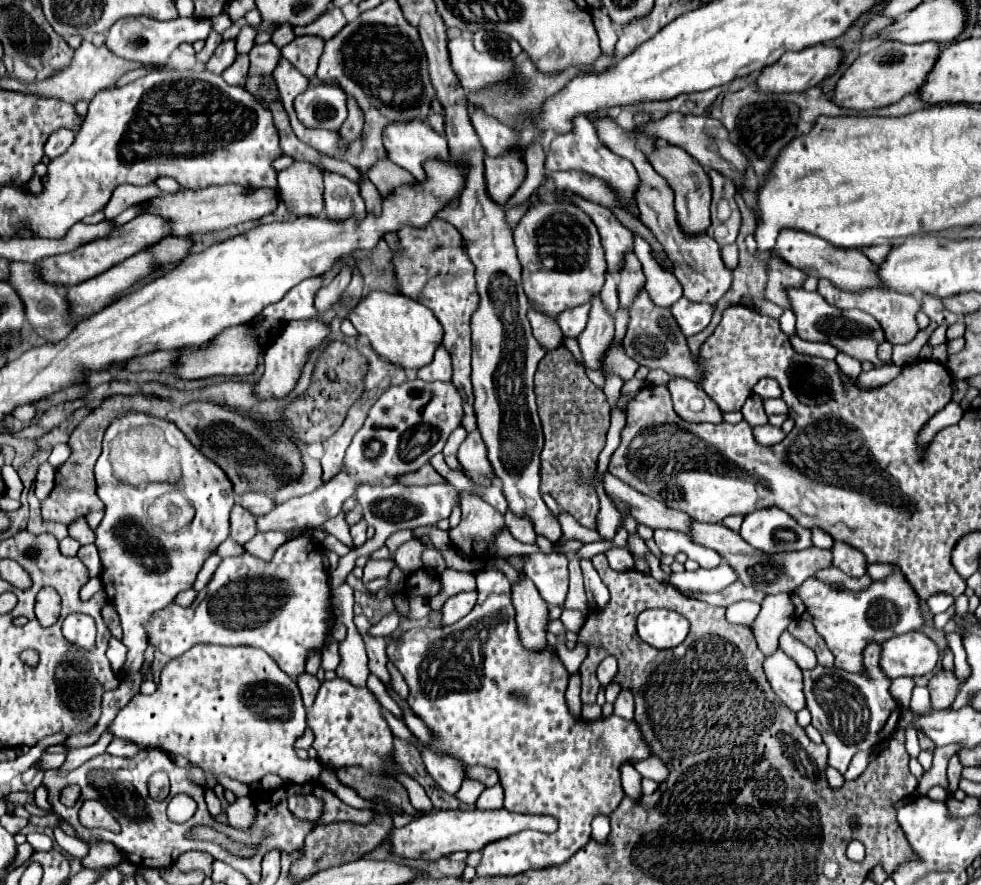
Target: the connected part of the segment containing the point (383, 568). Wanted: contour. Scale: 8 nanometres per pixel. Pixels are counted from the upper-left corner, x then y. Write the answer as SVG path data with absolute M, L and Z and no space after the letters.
M368 559L368 563L364 565L364 575L362 575L362 581L364 585L378 579L378 577L384 577L384 575L390 575L390 571L394 569L394 561L392 559Z

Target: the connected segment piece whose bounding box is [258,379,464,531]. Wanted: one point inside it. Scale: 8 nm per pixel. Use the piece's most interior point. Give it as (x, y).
(410, 423)

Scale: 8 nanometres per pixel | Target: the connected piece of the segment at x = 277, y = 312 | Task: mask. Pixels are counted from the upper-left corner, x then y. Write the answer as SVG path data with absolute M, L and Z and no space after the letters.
M359 270L353 271L352 279L346 288L342 298L342 302L337 304L341 308L331 308L323 314L319 314L314 307L314 295L316 291L322 287L322 281L318 277L306 279L304 283L296 285L292 291L288 291L284 295L284 299L280 299L280 303L274 303L272 307L264 309L264 315L258 315L252 319L252 323L248 323L248 327L232 327L232 331L224 331L224 335L218 335L212 343L208 343L202 349L188 349L180 359L178 359L178 373L182 379L198 379L198 377L210 377L210 375L227 375L227 376L247 376L255 372L258 366L258 357L264 351L264 345L270 343L270 339L274 339L274 335L280 331L280 327L284 323L293 320L316 319L319 318L323 323L329 324L334 317L341 315L345 318L347 313L343 313L344 309L352 309L354 302L358 302L362 297L364 280Z

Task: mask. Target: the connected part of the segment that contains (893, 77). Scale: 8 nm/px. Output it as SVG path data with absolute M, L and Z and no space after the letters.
M882 41L876 49L866 55L860 55L840 77L836 83L836 93L832 99L842 107L850 109L874 109L886 107L900 101L904 95L918 93L928 79L928 71L934 69L940 57L940 43L896 43L896 41Z

